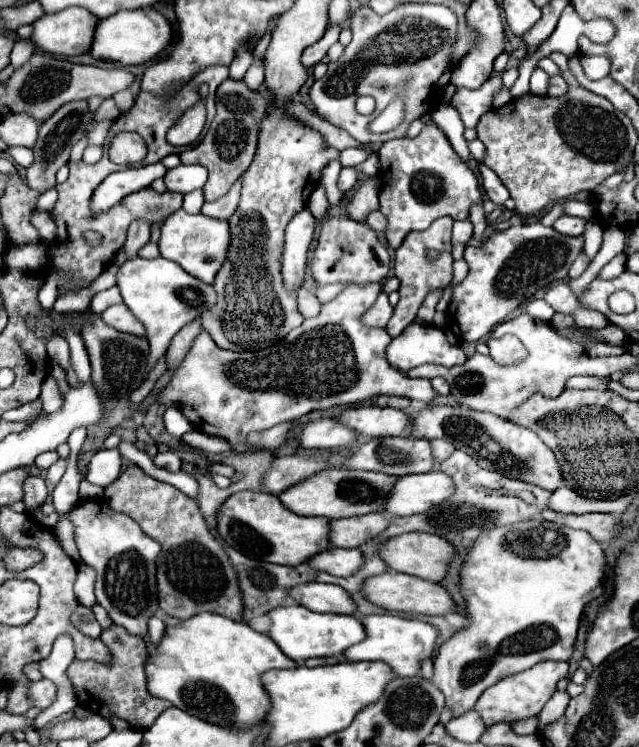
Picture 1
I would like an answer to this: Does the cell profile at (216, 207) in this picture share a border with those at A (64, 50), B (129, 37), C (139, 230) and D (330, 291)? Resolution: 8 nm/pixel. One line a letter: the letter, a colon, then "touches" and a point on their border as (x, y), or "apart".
A: apart
B: apart
C: apart
D: apart

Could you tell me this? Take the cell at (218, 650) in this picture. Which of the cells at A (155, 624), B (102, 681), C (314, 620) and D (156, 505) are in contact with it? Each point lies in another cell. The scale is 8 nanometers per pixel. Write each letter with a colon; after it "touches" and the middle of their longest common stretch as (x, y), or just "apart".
A: touches (161, 636)
B: touches (146, 682)
C: touches (281, 649)
D: touches (214, 613)

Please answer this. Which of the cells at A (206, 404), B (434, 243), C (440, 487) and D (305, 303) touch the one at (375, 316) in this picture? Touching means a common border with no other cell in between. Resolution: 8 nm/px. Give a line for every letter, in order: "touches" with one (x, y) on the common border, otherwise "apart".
A: touches (367, 311)
B: touches (389, 317)
C: apart
D: apart

